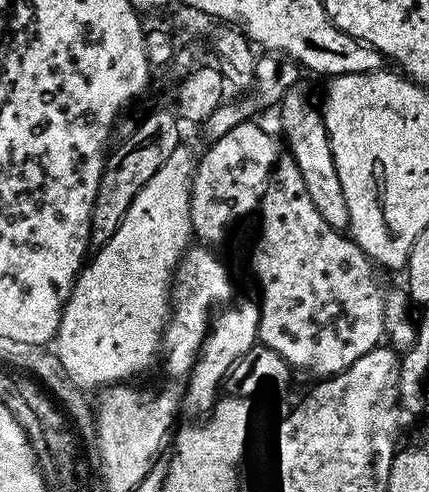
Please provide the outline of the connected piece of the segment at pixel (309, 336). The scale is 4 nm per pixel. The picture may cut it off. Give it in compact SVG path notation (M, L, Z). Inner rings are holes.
M244 122L233 126L221 138L210 141L206 145L203 157L198 157L191 173L191 230L196 237L199 236L204 245L216 246L215 244L236 244L247 255L251 268L255 271L255 280L259 283L259 292L263 300L259 304L259 338L258 343L269 350L277 350L285 358L292 369L303 372L316 372L316 377L326 378L336 376L343 372L357 358L369 354L374 348L380 347L385 336L385 306L387 305L387 292L381 281L375 277L376 265L370 256L359 249L354 239L348 238L344 233L338 232L321 214L317 214L317 206L313 206L313 198L309 198L309 190L305 190L305 178L301 178L301 170L297 170L295 160L290 151L285 150L284 145L272 133L261 130L257 122Z

